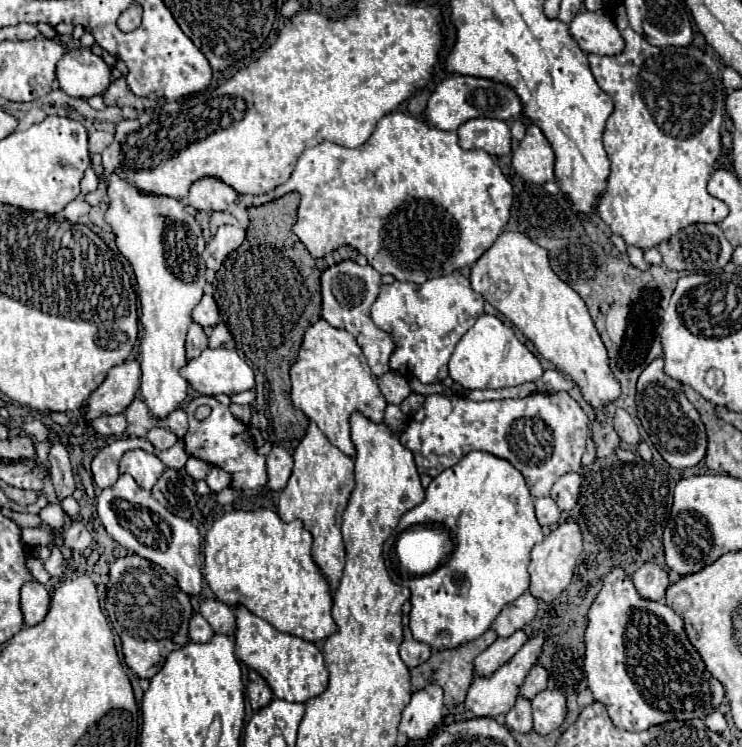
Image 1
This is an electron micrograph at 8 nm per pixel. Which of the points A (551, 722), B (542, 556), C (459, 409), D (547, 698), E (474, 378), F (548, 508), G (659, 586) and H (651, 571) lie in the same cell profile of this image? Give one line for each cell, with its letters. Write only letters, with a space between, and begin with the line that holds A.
A D
B
C
E
F
G H

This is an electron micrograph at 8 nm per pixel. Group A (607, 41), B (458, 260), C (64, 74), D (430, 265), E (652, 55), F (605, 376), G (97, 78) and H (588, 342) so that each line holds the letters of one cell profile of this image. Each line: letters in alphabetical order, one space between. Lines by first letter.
A
B D
C G
E
F H

